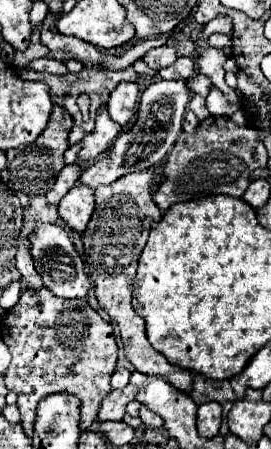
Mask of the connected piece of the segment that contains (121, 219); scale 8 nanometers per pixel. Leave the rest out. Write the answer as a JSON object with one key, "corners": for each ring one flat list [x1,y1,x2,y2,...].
{"corners":[[153,170,135,172,129,176,123,176,121,180,115,180,109,186,97,188,95,190,95,212,87,224,87,230,81,234,81,240,85,248,85,260,91,272,91,282,95,286,95,296,101,308,119,326,127,360,135,366,137,372,147,374,147,376,163,376,179,392,189,394,193,390,193,374,189,370,169,364,165,356,161,356,157,350,151,348,145,336,143,318,131,306,133,276,137,272,141,250,147,244,147,232,151,230,151,224,161,220,163,216,163,212,151,200,155,188,157,188,157,182,155,182]]}

